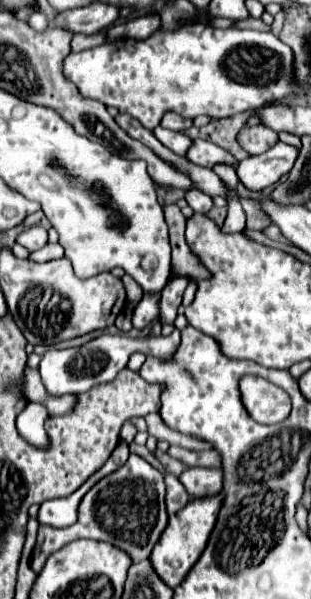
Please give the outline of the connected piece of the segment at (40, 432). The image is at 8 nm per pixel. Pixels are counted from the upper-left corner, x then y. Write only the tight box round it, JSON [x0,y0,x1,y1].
[16,403,49,447]

